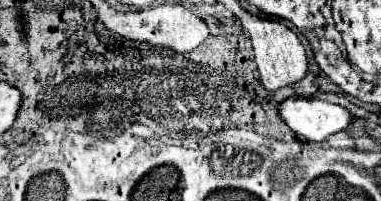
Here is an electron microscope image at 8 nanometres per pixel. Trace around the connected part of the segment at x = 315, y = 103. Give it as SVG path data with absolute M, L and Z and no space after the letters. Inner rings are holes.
M302 96L278 104L278 114L290 130L312 142L326 140L330 134L344 130L352 120L352 114L342 106Z

